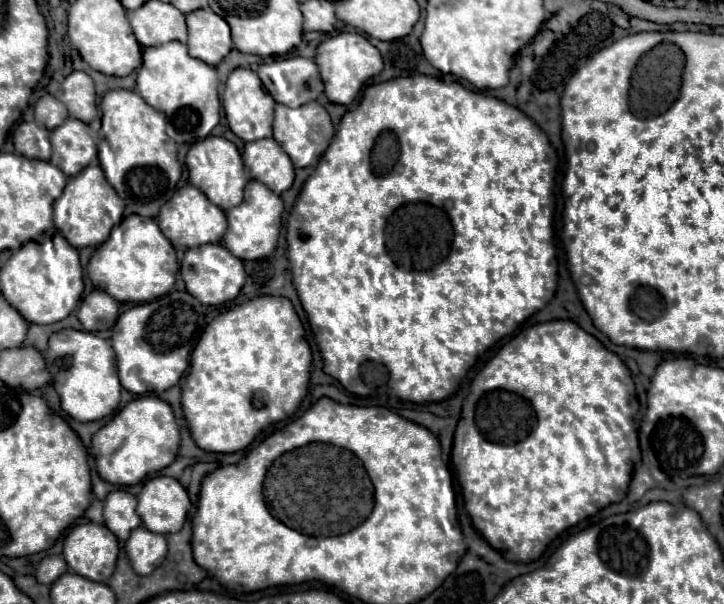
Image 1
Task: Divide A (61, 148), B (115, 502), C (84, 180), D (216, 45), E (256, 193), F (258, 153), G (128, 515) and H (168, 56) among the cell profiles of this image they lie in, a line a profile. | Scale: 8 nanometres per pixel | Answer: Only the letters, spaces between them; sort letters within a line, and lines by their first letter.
A
B G
C
D
E
F
H

